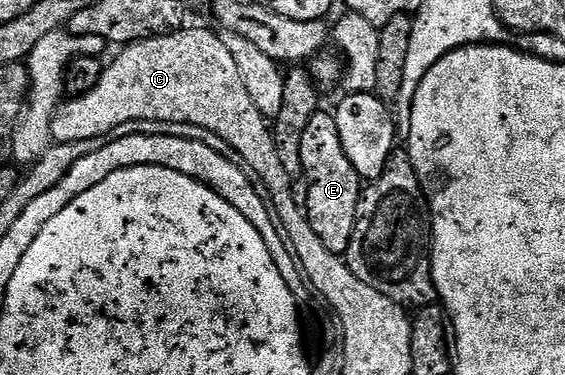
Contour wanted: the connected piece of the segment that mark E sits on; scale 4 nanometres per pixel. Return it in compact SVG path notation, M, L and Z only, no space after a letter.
M330 111L315 112L305 125L301 134L301 166L302 179L307 186L305 211L309 226L313 226L313 234L321 238L325 250L329 250L334 256L343 256L351 245L357 222L361 178L353 162L349 162L345 146L341 146L341 130L337 130L337 122Z

